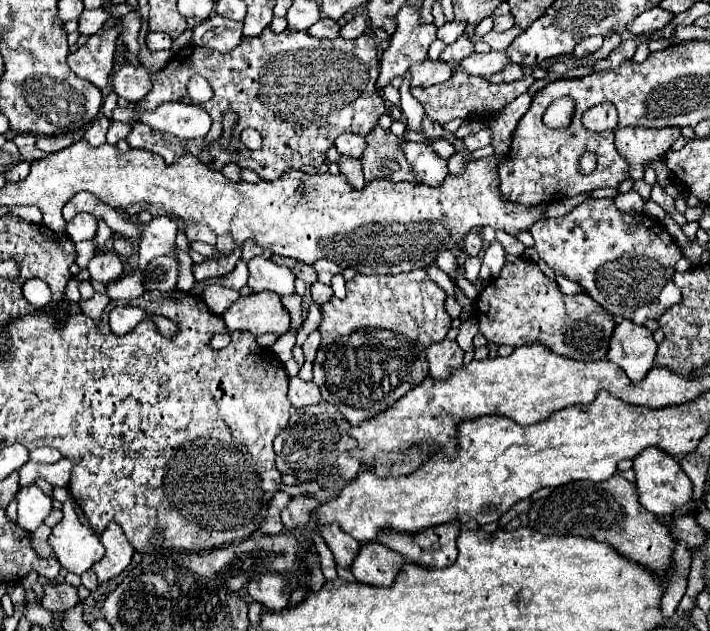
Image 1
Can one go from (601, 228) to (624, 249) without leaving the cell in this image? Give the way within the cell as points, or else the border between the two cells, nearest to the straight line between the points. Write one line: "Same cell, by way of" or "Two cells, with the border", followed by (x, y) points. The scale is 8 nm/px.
Same cell, by way of (625, 248)

